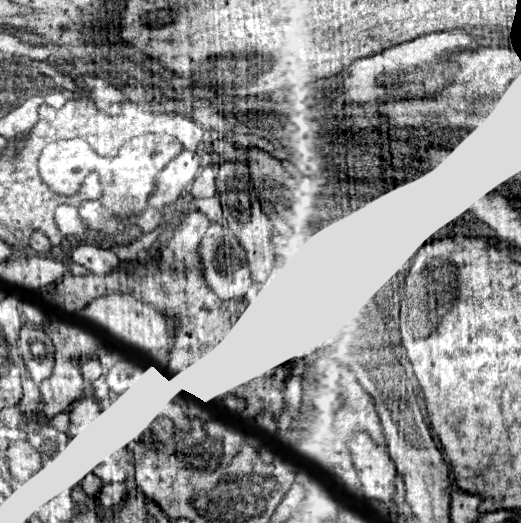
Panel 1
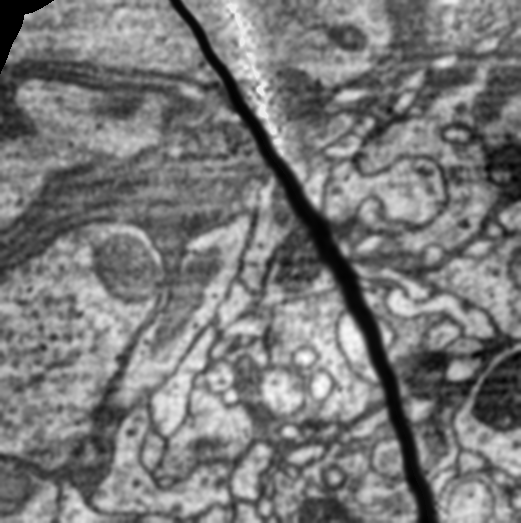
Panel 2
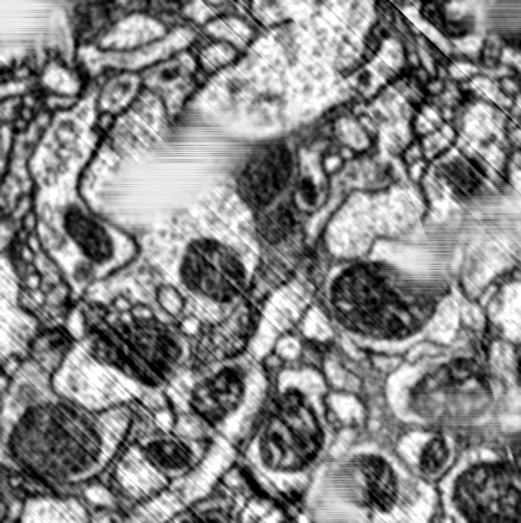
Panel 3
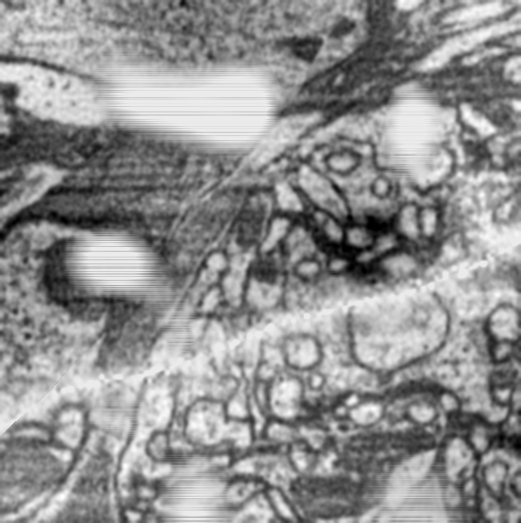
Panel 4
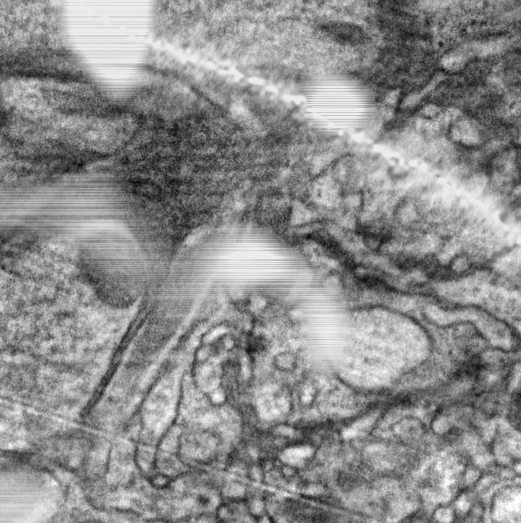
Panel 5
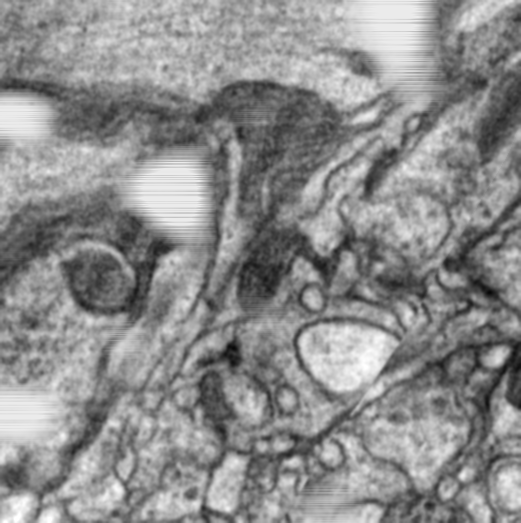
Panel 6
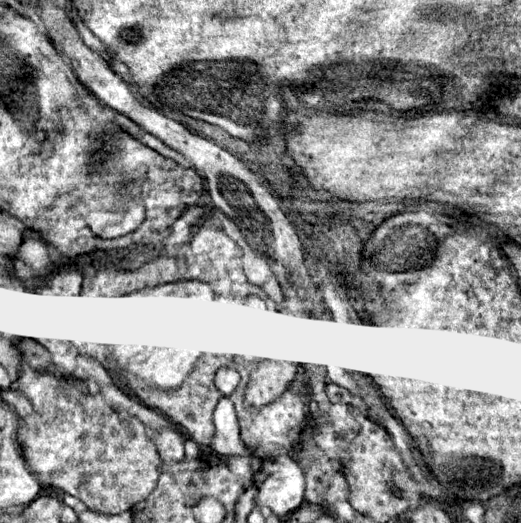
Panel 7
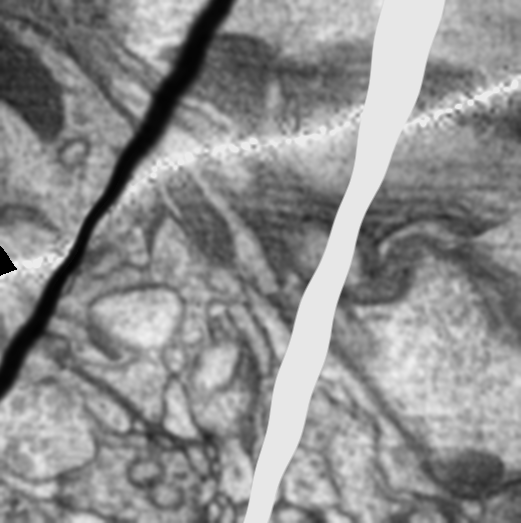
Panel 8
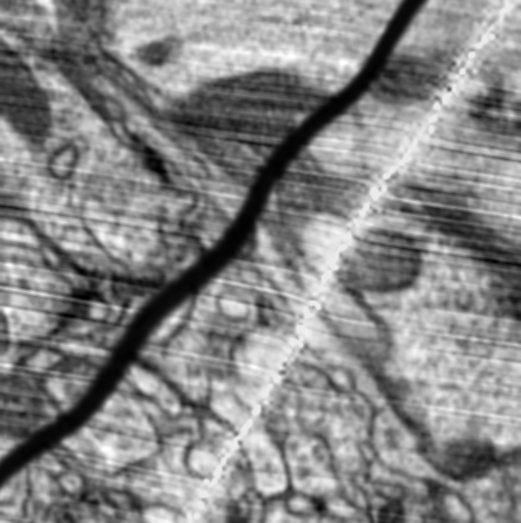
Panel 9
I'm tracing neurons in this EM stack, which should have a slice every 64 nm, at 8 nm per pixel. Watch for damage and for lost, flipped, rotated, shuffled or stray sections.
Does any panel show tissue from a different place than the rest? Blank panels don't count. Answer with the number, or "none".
3

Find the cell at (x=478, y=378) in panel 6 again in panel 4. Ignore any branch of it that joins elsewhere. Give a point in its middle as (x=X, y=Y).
(x=449, y=401)

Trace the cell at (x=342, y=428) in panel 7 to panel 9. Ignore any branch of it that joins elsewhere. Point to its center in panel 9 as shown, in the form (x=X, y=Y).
(x=308, y=383)

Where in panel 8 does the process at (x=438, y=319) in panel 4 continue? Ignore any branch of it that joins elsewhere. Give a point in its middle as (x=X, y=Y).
(x=143, y=319)

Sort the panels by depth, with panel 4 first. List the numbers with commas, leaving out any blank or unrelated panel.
4, 1, 5, 2, 6, 9, 8, 7

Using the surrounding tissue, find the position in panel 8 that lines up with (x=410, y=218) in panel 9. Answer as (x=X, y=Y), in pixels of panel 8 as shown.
(x=448, y=223)

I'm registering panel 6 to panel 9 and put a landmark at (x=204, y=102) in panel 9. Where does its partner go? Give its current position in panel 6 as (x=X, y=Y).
(x=328, y=112)

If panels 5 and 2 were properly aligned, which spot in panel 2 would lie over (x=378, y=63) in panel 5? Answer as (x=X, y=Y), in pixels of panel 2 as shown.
(x=369, y=63)

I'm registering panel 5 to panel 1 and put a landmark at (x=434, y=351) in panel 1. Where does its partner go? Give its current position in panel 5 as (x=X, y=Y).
(x=103, y=320)

